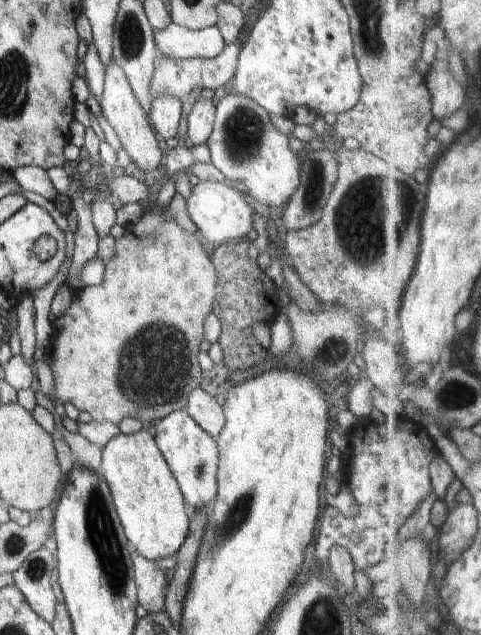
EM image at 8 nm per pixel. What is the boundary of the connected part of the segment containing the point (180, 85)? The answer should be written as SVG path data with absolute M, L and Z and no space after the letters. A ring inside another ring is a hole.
M239 43L225 44L224 52L216 58L191 58L188 60L176 60L176 58L160 58L160 64L156 66L152 73L152 82L150 82L150 90L152 90L152 101L156 100L162 94L172 94L180 101L186 94L190 94L192 90L202 90L202 88L210 88L210 90L223 92L229 88L230 82L236 70L239 57Z

